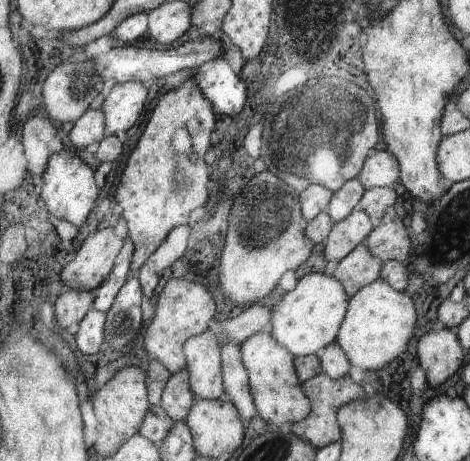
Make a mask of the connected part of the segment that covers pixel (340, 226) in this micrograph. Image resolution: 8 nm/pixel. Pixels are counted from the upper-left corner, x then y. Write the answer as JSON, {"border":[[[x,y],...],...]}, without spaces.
{"border":[[[364,211],[350,213],[344,221],[334,223],[324,241],[326,261],[340,263],[344,257],[348,257],[348,253],[352,253],[352,249],[356,249],[356,245],[360,245],[372,233],[372,229],[374,227],[370,225],[370,217]]]}

